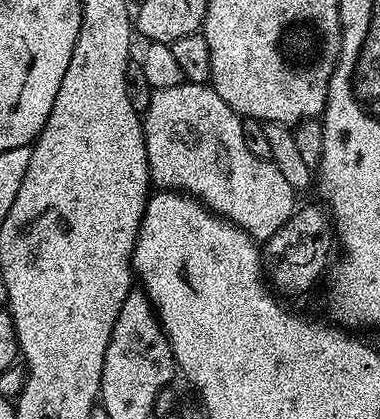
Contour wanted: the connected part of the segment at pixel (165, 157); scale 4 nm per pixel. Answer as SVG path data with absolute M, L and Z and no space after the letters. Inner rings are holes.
M188 83L181 85L173 85L173 89L161 89L160 91L152 91L151 100L149 101L149 109L142 112L143 120L143 136L145 137L145 149L149 157L149 165L153 176L153 183L156 188L166 189L169 191L181 191L191 195L199 202L207 206L207 210L215 212L216 215L222 215L231 223L236 223L243 231L248 231L252 239L256 241L266 241L269 237L273 237L273 233L277 233L277 229L281 229L281 225L285 225L285 221L289 221L289 217L297 210L297 192L293 189L293 185L289 185L289 181L285 181L285 176L281 173L281 169L277 169L277 165L270 159L262 159L261 157L253 157L253 153L249 153L249 149L245 145L245 133L243 132L243 119L229 105L225 105L225 101L221 101L221 97L217 97L215 88L207 83Z

